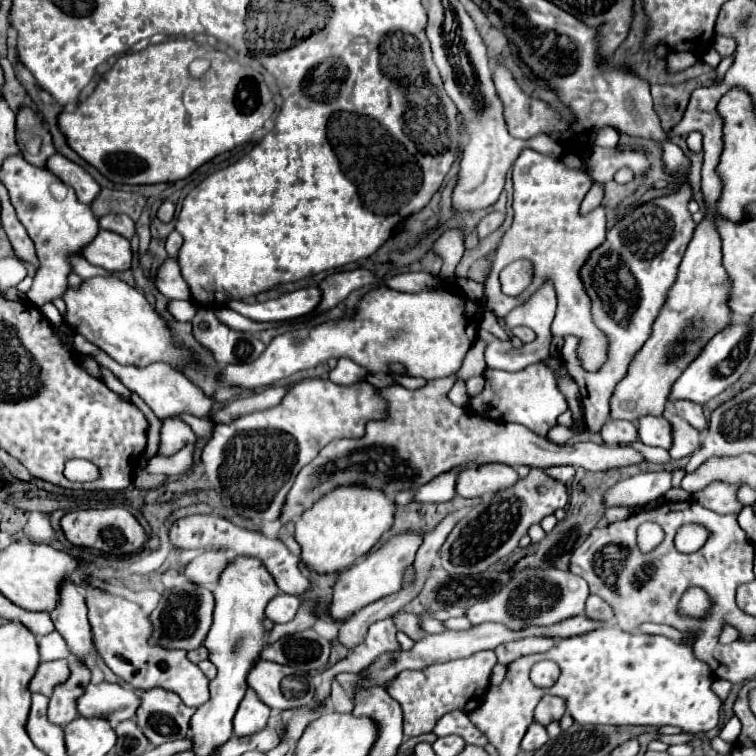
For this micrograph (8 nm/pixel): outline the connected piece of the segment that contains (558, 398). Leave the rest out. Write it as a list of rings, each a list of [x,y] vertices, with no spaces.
[[[564,363],[558,365],[558,373],[548,365],[528,365],[526,369],[516,373],[490,369],[484,373],[486,379],[484,391],[478,397],[472,397],[468,407],[478,415],[520,423],[538,435],[546,435],[556,425],[558,417],[568,409],[568,401],[566,395],[560,391],[558,377],[566,377],[574,381],[568,369],[564,367]]]

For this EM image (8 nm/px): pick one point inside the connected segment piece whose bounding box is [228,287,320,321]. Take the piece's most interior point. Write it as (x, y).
(296, 304)

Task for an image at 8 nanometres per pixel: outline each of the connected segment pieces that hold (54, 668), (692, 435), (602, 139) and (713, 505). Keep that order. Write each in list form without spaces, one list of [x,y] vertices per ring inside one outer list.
[[[60,659],[60,661],[50,661],[50,663],[40,663],[38,673],[34,675],[34,681],[30,683],[32,693],[42,693],[46,697],[52,695],[56,685],[62,685],[70,677],[70,661]]]
[[[670,409],[664,411],[662,415],[672,425],[672,437],[674,439],[672,439],[672,447],[670,447],[670,457],[672,459],[680,459],[680,457],[692,455],[700,447],[700,435],[698,435],[698,431],[692,425],[688,425],[682,417],[672,415]]]
[[[606,127],[602,131],[598,131],[598,137],[596,137],[596,145],[600,147],[614,147],[620,143],[620,133],[612,127]]]
[[[712,483],[706,489],[694,493],[694,501],[716,513],[740,513],[742,505],[736,499],[736,491],[738,491],[736,485]]]

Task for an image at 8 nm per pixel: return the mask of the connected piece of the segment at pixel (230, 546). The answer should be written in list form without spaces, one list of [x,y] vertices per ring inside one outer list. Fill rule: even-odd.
[[[192,515],[192,517],[178,519],[172,525],[172,529],[170,529],[170,541],[178,549],[202,549],[202,547],[212,545],[212,547],[218,547],[218,549],[228,551],[232,555],[258,557],[274,573],[274,579],[278,581],[278,587],[282,589],[282,593],[300,597],[300,595],[304,595],[310,589],[310,581],[300,573],[300,569],[296,569],[296,557],[278,539],[264,537],[258,531],[240,529],[232,521],[228,521],[224,517],[216,517],[216,515]]]

